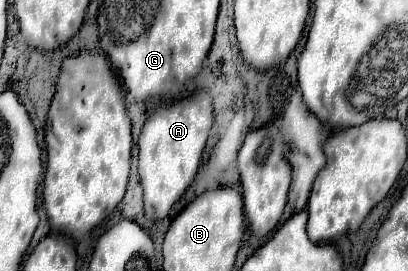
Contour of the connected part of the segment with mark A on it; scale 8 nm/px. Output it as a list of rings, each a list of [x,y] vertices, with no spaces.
[[[195,93],[169,107],[155,109],[139,135],[139,177],[145,199],[145,217],[163,219],[187,191],[201,165],[203,149],[213,125],[213,107],[209,93]]]

